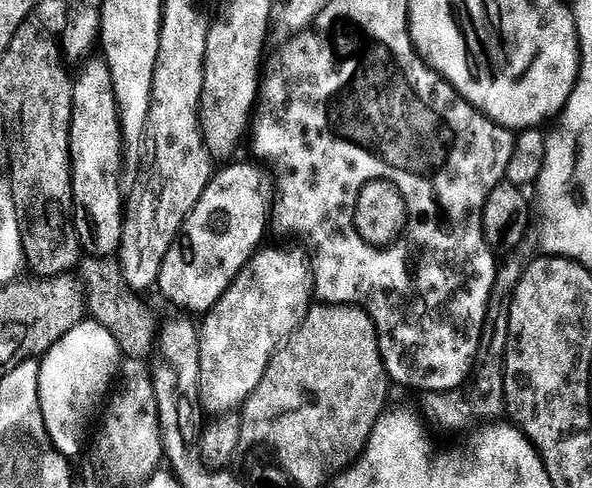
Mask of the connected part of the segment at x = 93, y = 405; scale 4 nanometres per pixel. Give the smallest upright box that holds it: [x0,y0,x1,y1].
[40,320,124,460]

